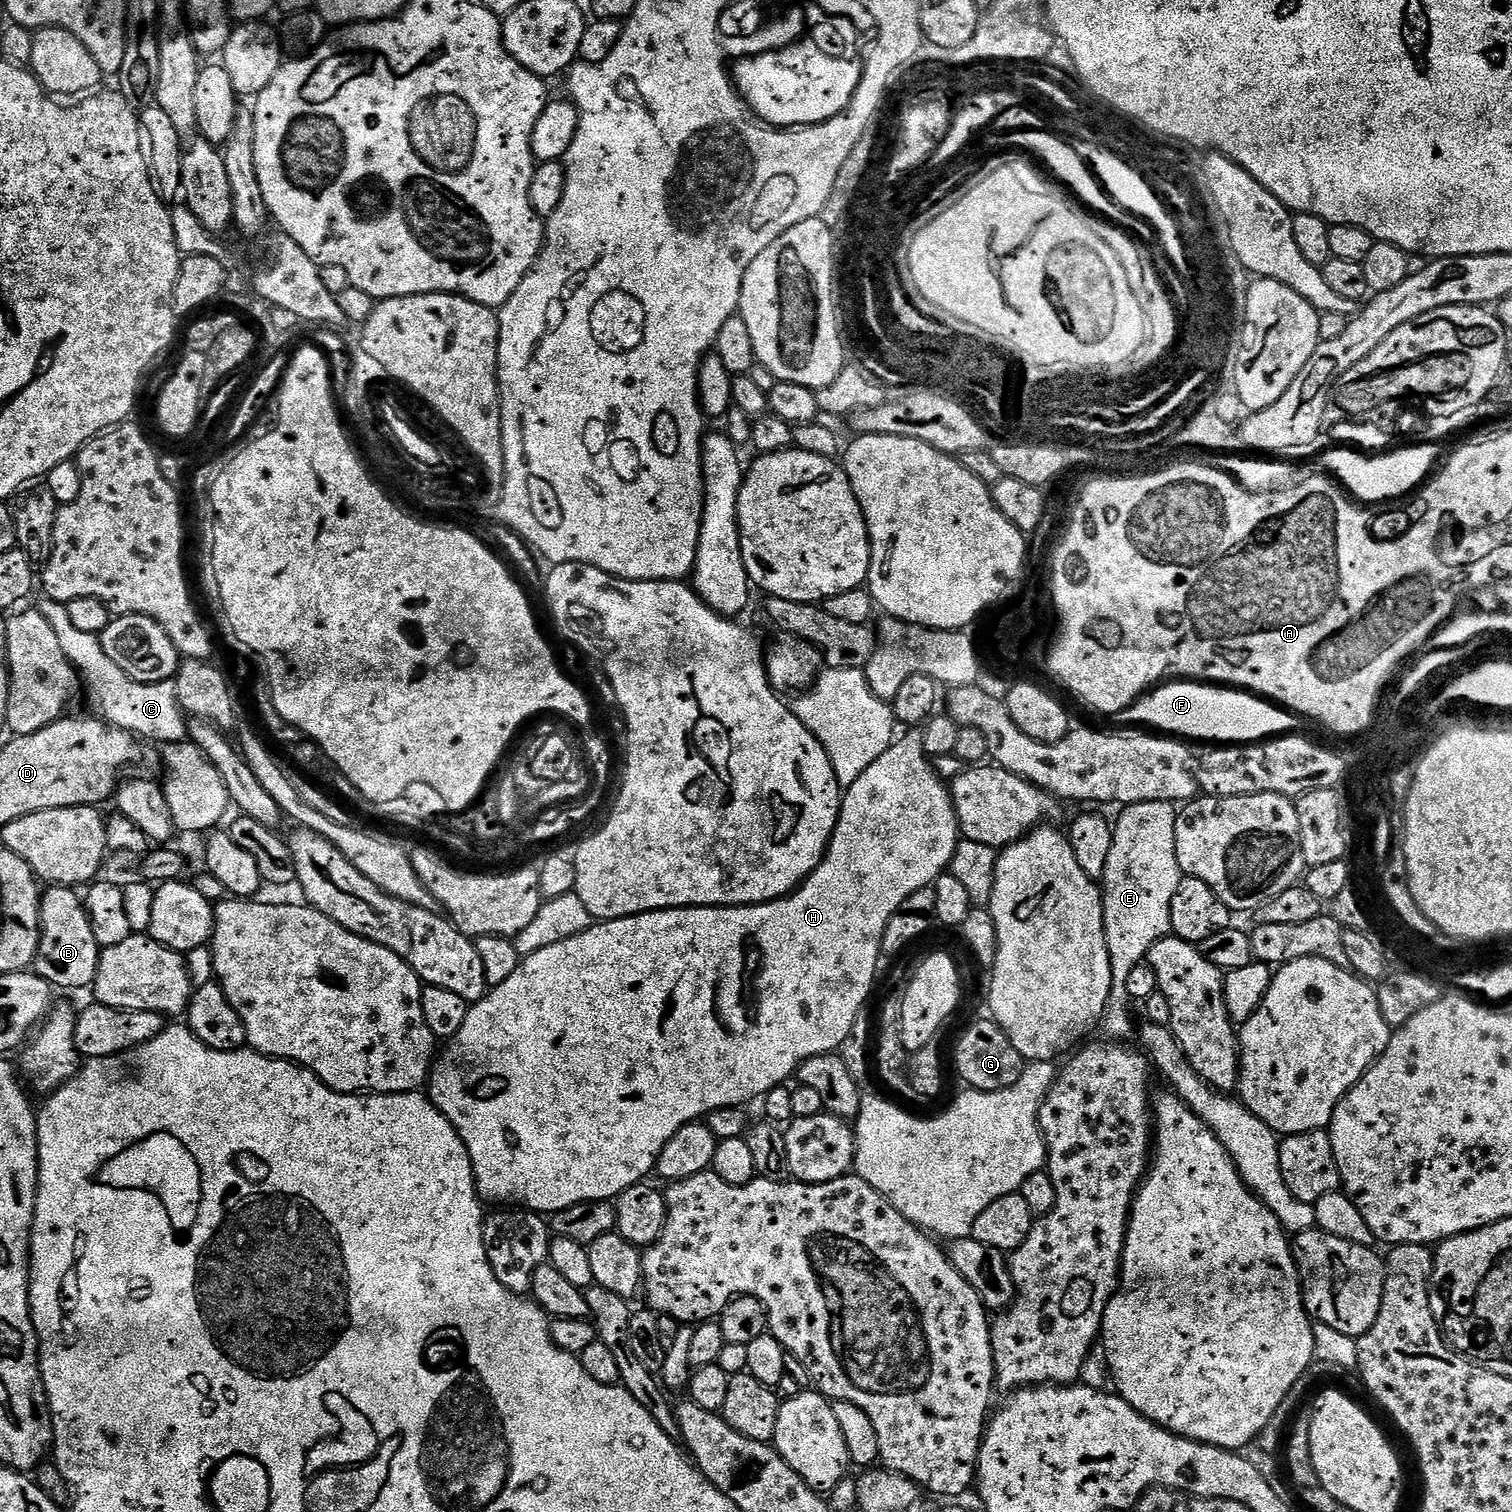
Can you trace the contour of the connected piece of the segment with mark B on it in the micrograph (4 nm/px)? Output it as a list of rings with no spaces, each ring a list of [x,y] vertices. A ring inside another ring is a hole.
[[[52,886],[40,901],[40,954],[36,958],[36,975],[60,988],[87,989],[96,981],[102,951],[94,938],[85,901],[75,887]]]

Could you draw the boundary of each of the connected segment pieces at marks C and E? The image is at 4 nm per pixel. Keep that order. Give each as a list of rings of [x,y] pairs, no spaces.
[[[47,598],[41,599],[38,610],[50,622],[54,634],[58,634],[58,642],[73,669],[84,679],[88,687],[88,696],[97,708],[99,715],[113,728],[121,728],[145,741],[157,740],[160,746],[183,744],[189,739],[188,720],[176,697],[176,686],[172,680],[163,680],[153,684],[134,682],[114,664],[114,658],[106,654],[99,636],[88,634],[86,630],[78,630],[68,613],[68,606]]]
[[[1138,802],[1137,804],[1129,804],[1123,809],[1124,812],[1117,820],[1114,820],[1112,833],[1114,834],[1114,846],[1110,846],[1110,858],[1106,860],[1106,870],[1102,881],[1102,891],[1104,894],[1104,921],[1106,922],[1106,942],[1110,950],[1110,970],[1112,971],[1112,993],[1108,999],[1108,1008],[1104,1011],[1104,1019],[1102,1021],[1102,1032],[1104,1028],[1105,1037],[1111,1038],[1116,1042],[1127,1041],[1127,1036],[1134,1032],[1134,1024],[1132,1028],[1132,1008],[1130,997],[1126,990],[1126,982],[1130,978],[1130,973],[1134,971],[1134,966],[1145,963],[1148,959],[1148,952],[1156,942],[1173,935],[1172,922],[1170,918],[1170,904],[1174,902],[1174,890],[1178,890],[1182,879],[1182,873],[1178,866],[1178,854],[1176,853],[1176,817],[1178,808],[1176,804],[1170,802]]]

